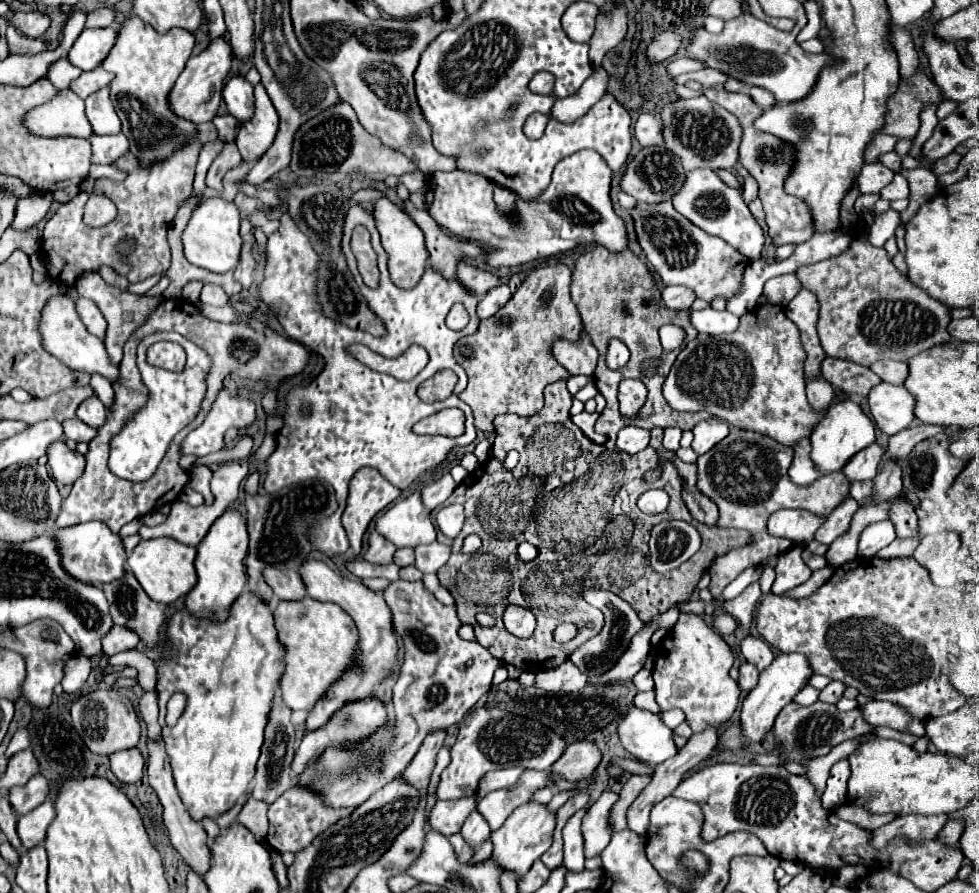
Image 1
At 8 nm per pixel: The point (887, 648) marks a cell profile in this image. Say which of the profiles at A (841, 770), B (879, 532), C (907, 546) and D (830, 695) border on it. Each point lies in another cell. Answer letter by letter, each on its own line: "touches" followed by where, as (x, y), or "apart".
A: apart
B: touches (867, 556)
C: touches (893, 558)
D: touches (840, 680)

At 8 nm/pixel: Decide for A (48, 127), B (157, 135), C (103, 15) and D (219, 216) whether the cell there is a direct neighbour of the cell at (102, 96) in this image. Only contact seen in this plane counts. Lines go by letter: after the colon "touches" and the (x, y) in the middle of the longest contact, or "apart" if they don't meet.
A: touches (87, 118)
B: touches (114, 108)
C: apart
D: apart

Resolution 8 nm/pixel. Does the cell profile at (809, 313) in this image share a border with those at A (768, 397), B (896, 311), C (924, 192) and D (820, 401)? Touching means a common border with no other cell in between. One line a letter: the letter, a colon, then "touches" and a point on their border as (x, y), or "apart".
A: touches (799, 340)
B: touches (817, 319)
C: apart
D: touches (813, 377)

